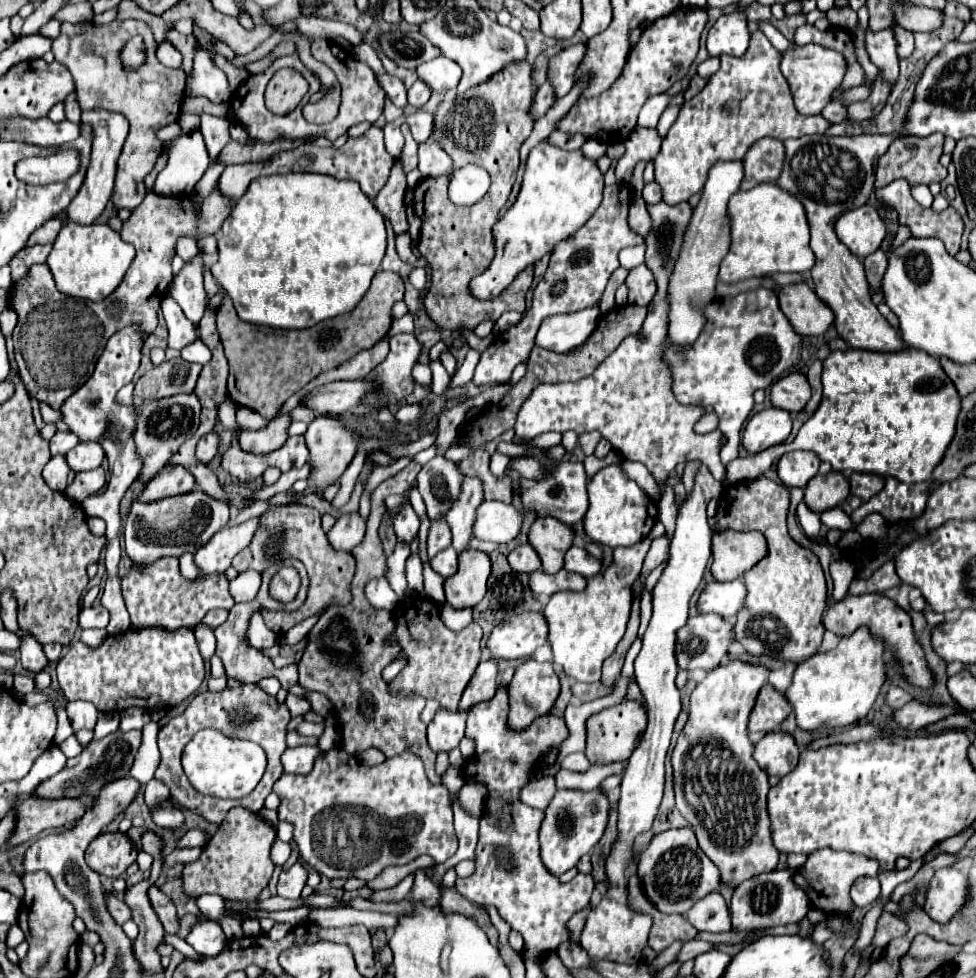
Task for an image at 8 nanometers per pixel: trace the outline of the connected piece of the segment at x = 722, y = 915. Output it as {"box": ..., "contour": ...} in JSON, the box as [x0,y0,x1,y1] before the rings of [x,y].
{"box":[685,892,731,932],"contour":[[[711,892],[699,902],[693,904],[693,908],[685,914],[687,920],[699,930],[707,932],[729,932],[731,930],[731,918],[727,904],[719,892]]]}

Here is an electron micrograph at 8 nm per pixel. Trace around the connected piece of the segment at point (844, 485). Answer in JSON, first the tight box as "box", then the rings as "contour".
{"box":[805,472,849,512],"contour":[[[841,472],[817,474],[805,486],[805,504],[813,512],[837,508],[849,496],[849,480]]]}

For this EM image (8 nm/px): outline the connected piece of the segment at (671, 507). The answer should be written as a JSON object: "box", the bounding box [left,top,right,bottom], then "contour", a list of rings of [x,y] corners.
{"box":[659,486,677,540],"contour":[[[671,486],[663,488],[663,496],[659,506],[659,520],[665,526],[665,536],[671,540],[673,532],[675,532],[675,520],[677,520],[677,504],[675,504],[675,490]]]}

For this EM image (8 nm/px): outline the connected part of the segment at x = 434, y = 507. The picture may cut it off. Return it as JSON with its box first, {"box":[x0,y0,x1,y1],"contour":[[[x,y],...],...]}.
{"box":[417,456,463,522],"contour":[[[435,456],[421,468],[417,488],[425,500],[431,522],[443,518],[451,510],[453,502],[459,498],[461,484],[463,474],[459,472],[457,464],[445,460],[443,456]]]}

